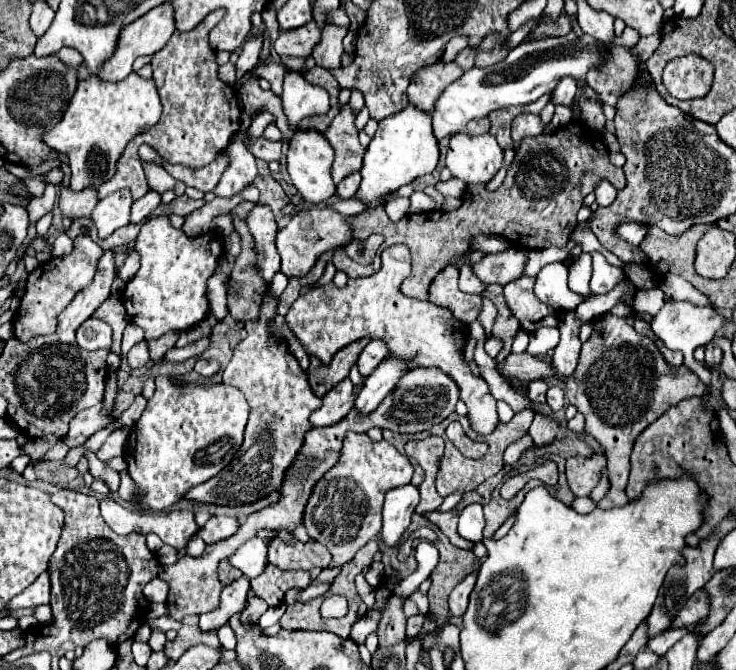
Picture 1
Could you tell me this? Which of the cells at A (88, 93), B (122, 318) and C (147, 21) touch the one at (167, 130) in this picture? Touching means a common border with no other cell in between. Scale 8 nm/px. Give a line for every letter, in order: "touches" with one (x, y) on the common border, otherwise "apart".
A: touches (137, 135)
B: apart
C: touches (165, 44)

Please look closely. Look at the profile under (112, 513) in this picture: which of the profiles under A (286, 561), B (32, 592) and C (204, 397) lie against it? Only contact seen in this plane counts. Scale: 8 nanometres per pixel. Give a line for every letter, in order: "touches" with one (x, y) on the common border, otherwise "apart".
A: apart
B: apart
C: touches (147, 509)

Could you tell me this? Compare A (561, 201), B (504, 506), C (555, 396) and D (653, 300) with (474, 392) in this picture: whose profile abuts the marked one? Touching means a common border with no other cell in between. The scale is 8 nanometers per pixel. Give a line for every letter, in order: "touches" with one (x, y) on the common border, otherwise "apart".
A: touches (408, 273)
B: apart
C: apart
D: apart

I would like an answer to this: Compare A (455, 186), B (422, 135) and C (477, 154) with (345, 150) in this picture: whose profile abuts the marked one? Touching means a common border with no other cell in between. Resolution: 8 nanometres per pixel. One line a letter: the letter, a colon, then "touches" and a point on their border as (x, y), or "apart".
A: apart
B: touches (362, 159)
C: apart

